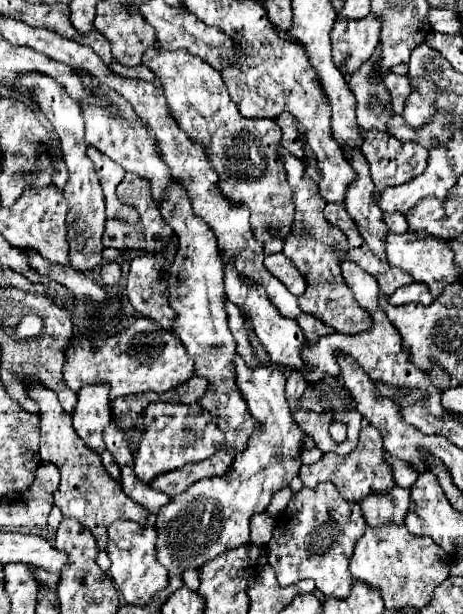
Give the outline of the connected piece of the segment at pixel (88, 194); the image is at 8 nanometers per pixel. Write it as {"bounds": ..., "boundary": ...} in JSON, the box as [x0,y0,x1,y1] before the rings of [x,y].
{"bounds":[32,73,105,270],"boundary":[[[32,73],[33,78],[33,100],[39,104],[41,112],[49,118],[53,124],[59,140],[61,140],[61,150],[63,150],[63,160],[69,170],[69,182],[63,190],[67,202],[69,202],[69,212],[67,212],[67,230],[69,230],[69,258],[71,266],[79,270],[91,270],[101,262],[101,234],[105,228],[105,198],[101,192],[101,184],[97,182],[95,166],[89,162],[89,156],[85,154],[87,144],[85,144],[85,122],[81,118],[81,106],[73,98],[67,96],[67,92],[57,84],[53,78],[41,76],[39,73]]]}

